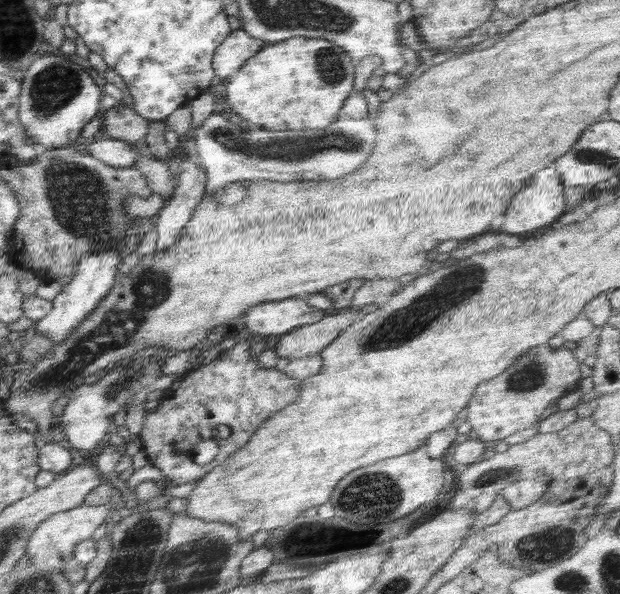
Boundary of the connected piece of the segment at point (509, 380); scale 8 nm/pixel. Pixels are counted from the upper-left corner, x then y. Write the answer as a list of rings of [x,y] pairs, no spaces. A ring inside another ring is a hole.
[[[548,343],[536,346],[516,358],[516,362],[499,376],[481,383],[468,402],[464,422],[476,431],[480,440],[502,440],[542,420],[554,400],[578,390],[583,379],[579,362],[565,347],[551,348]]]

